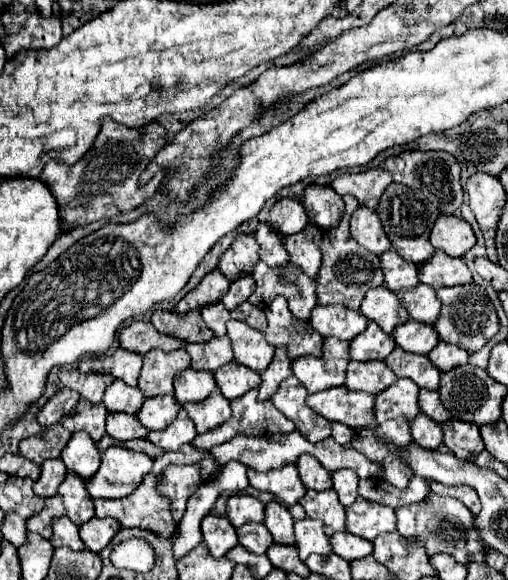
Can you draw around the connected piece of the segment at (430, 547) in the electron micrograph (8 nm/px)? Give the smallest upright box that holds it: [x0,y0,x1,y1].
[397,494,489,564]

